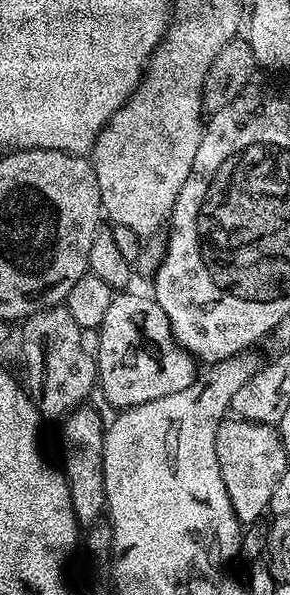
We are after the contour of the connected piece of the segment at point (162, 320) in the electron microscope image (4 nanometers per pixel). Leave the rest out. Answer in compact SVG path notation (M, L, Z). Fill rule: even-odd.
M123 290L112 295L109 310L105 310L105 318L97 330L99 345L93 348L98 391L103 391L104 398L115 410L141 406L145 402L153 402L153 398L165 398L165 394L177 394L177 390L185 390L185 386L194 382L197 375L197 361L175 341L165 310L161 310L159 303L150 295L138 296L131 291Z

